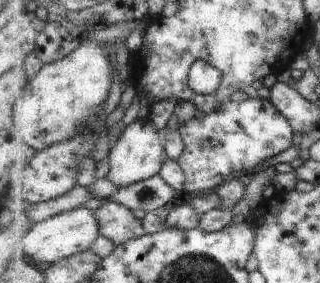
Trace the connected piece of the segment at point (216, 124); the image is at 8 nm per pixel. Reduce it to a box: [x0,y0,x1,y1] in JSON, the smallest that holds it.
[179,98,294,195]

